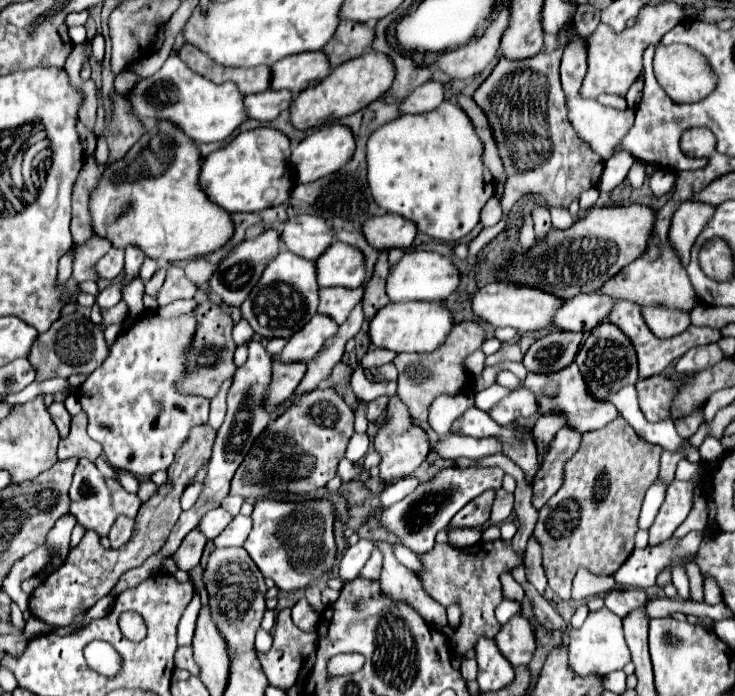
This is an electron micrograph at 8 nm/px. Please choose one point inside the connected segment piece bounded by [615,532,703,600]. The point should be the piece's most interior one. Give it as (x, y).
(641, 569)

